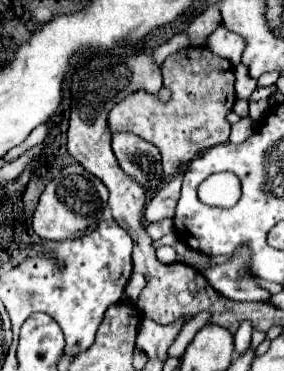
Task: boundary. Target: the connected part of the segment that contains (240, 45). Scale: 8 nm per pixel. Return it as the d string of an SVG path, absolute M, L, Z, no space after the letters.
M219 26L211 34L207 48L211 52L217 52L219 56L225 56L227 60L231 60L237 66L241 62L241 54L243 54L243 48L245 48L245 40L239 34L229 32L225 26Z

